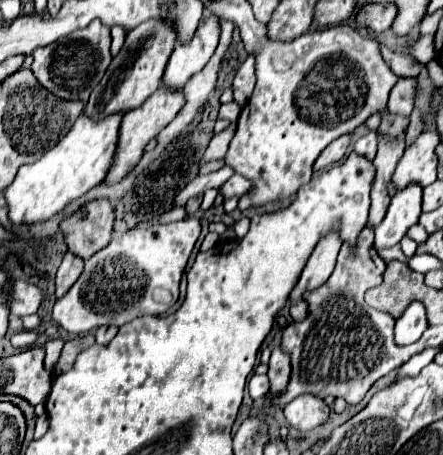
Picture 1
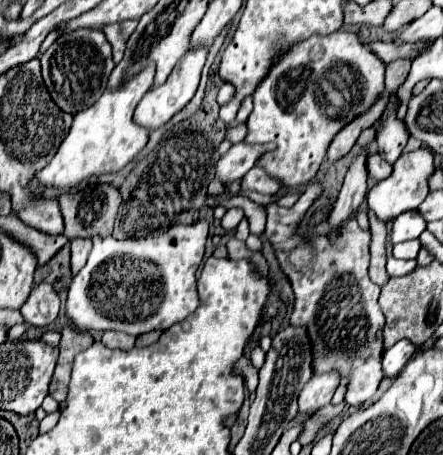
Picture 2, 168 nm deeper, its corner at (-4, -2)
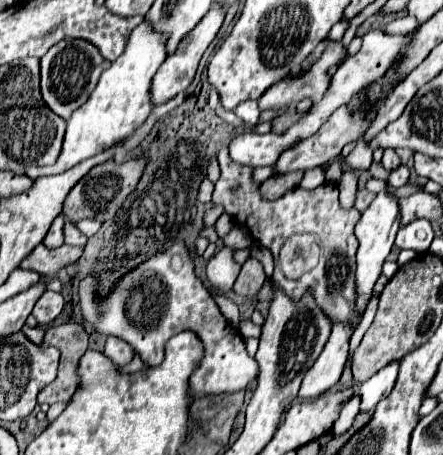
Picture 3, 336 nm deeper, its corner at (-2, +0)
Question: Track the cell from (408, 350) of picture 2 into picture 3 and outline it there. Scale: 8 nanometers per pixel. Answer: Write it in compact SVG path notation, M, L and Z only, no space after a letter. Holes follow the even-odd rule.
M392 361L390 365L386 365L384 369L380 369L374 377L370 377L364 383L360 383L358 385L360 411L362 413L372 411L380 399L384 399L386 395L390 395L396 377L398 377L398 361Z

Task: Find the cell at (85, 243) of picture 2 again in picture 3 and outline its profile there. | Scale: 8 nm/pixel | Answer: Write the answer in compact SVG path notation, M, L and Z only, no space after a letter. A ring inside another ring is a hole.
M64 221L64 241L66 241L68 245L84 247L86 241L88 241L88 237L86 237L84 233L80 233L80 231L76 229L76 225L72 225L70 221Z

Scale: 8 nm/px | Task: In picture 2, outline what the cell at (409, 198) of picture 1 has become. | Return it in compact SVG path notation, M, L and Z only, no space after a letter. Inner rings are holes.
M416 209L404 211L404 215L398 215L398 219L394 219L394 223L392 223L390 241L392 241L392 245L396 245L400 241L418 239L424 229L426 229L426 221L422 219L422 215L418 215Z

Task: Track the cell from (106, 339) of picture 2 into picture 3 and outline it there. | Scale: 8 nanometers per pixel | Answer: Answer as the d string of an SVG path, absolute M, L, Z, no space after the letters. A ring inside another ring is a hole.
M108 337L104 355L106 355L114 365L128 365L128 363L134 359L134 349L132 349L126 341L122 341L122 339L118 339L118 337Z

